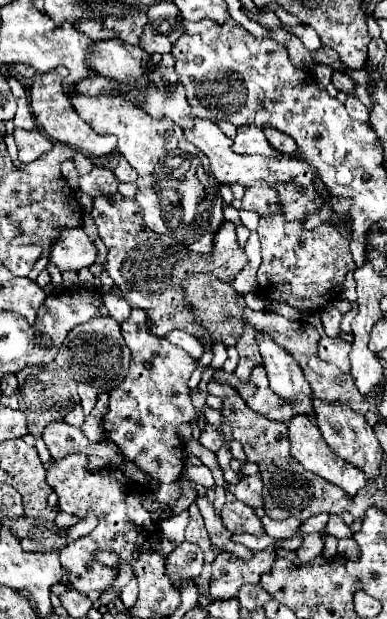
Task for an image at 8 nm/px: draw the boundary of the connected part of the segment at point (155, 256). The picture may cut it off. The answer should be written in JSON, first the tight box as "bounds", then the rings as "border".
{"bounds":[92,193,248,337],"border":[[[120,193],[96,197],[92,217],[98,227],[100,239],[108,249],[108,275],[114,279],[124,299],[132,307],[146,311],[150,331],[154,331],[154,335],[166,335],[172,329],[182,329],[196,337],[210,337],[208,331],[192,319],[194,313],[188,309],[188,303],[184,301],[184,291],[180,283],[190,273],[214,273],[224,283],[234,281],[236,273],[248,261],[236,239],[236,225],[232,221],[226,221],[216,233],[214,251],[210,255],[196,255],[178,245],[168,247],[168,239],[164,235],[158,235],[144,225],[138,201],[122,197]]]}

